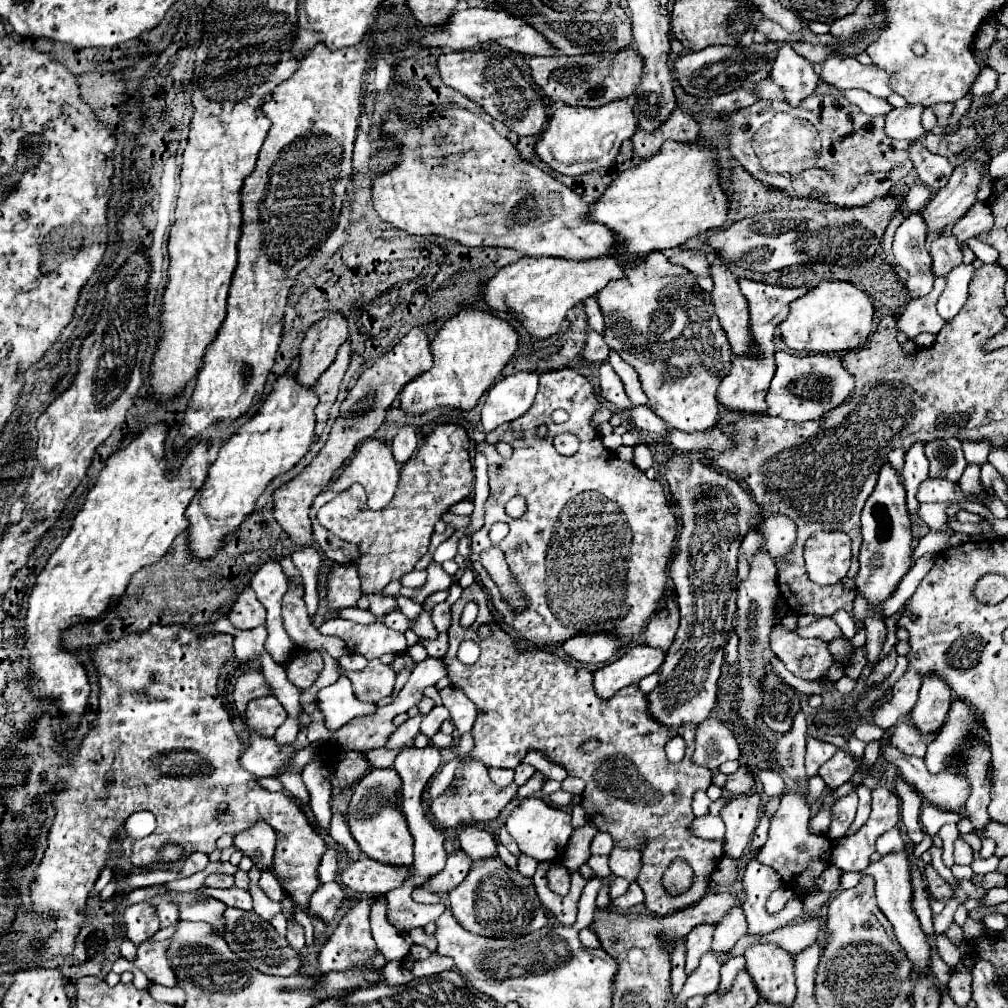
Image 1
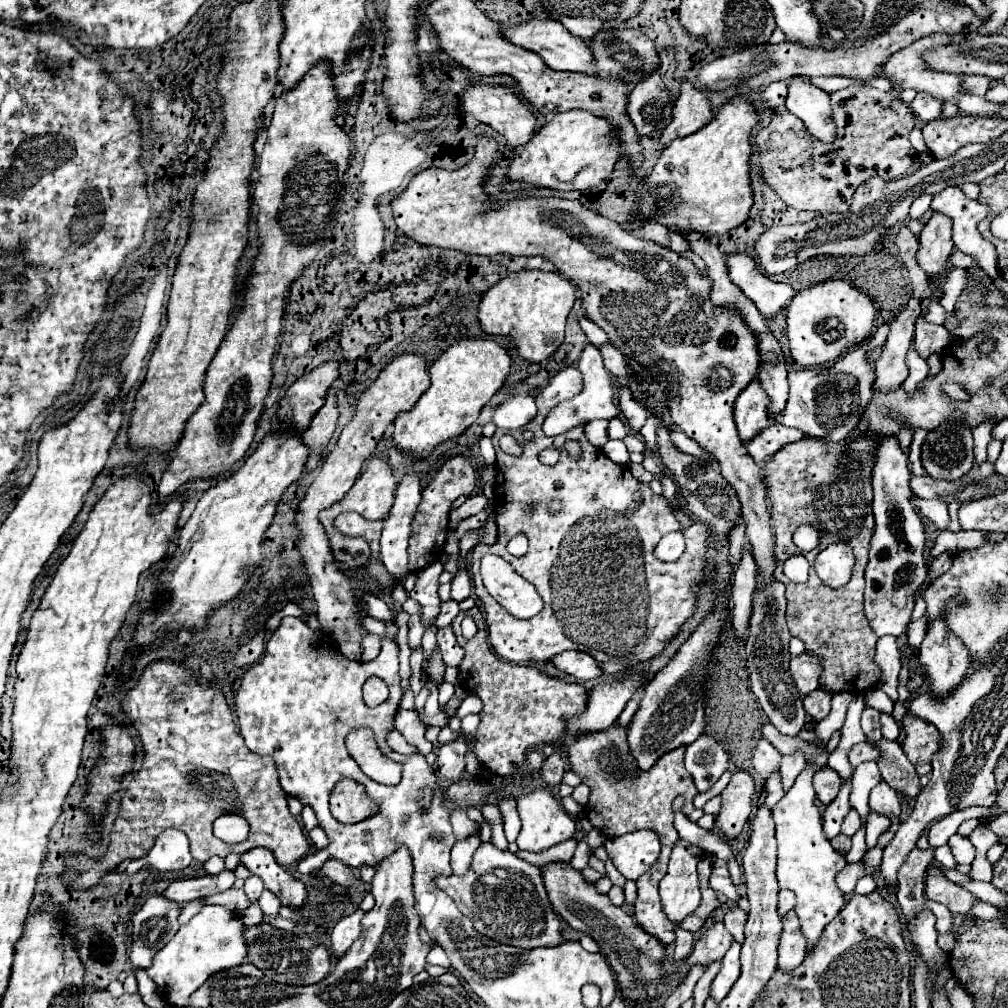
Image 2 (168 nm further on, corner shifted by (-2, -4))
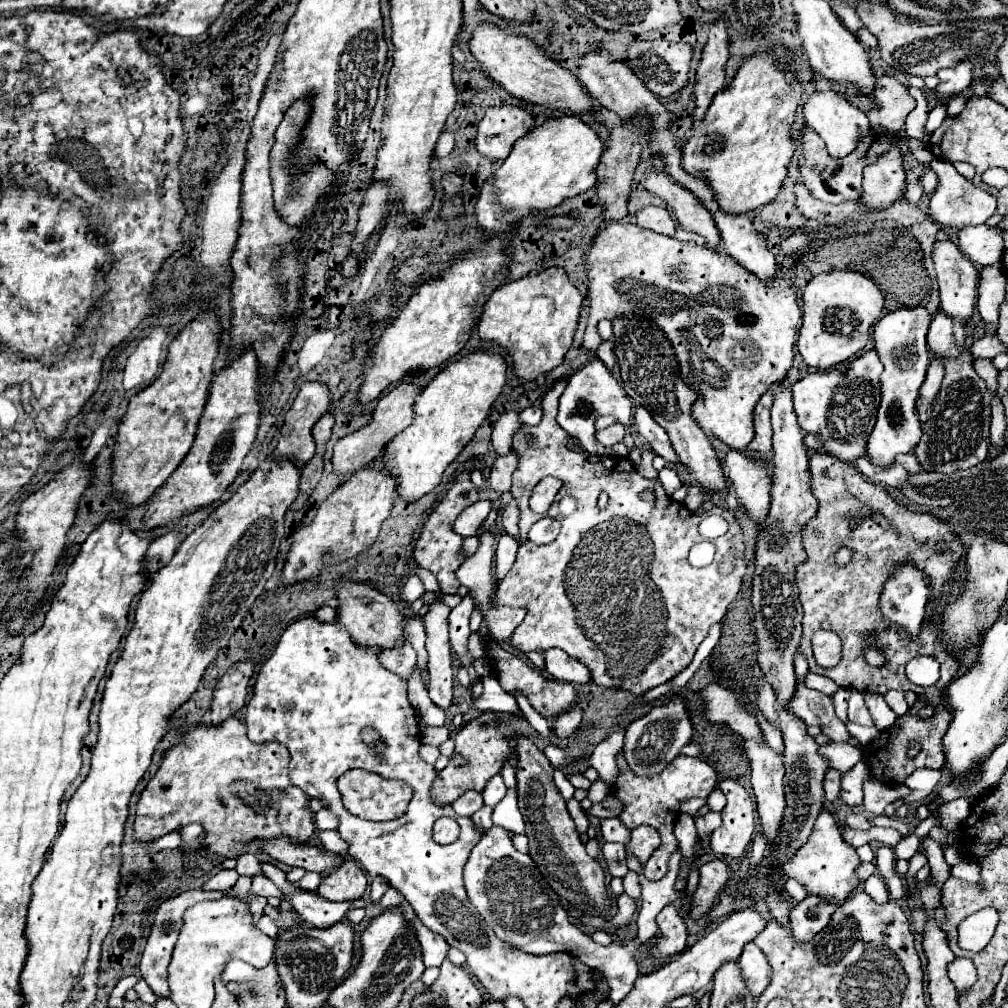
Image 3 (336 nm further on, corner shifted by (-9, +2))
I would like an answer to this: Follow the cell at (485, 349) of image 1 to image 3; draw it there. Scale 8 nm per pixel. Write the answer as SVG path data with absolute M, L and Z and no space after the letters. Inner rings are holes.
M476 350L466 354L464 358L450 362L446 368L442 368L434 380L422 390L420 398L414 402L414 420L408 428L404 428L400 434L396 434L388 446L386 446L386 470L392 476L398 476L398 494L406 502L414 502L428 494L436 484L442 480L442 472L446 466L462 452L462 448L472 440L478 426L484 422L484 418L490 412L492 402L498 398L506 384L506 360L498 352L490 350Z

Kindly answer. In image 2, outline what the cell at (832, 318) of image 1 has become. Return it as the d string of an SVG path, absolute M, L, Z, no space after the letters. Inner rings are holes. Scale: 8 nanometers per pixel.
M827 280L795 294L787 310L787 336L791 358L799 366L819 366L837 360L857 344L865 342L873 330L875 306L869 296L855 290L845 280Z

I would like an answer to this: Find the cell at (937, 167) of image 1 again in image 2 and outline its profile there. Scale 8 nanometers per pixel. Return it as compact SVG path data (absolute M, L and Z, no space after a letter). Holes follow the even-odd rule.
M949 186L945 190L941 190L939 194L933 196L933 202L931 202L931 210L933 212L939 212L939 214L945 214L953 220L953 242L955 242L955 248L963 254L969 254L971 258L975 258L975 262L991 276L991 278L997 278L999 276L999 270L997 270L997 252L995 252L995 246L991 242L987 242L985 238L981 238L979 230L977 230L977 224L987 216L989 208L985 208L985 204L977 202L977 200L971 200L967 198L961 188L957 186Z

